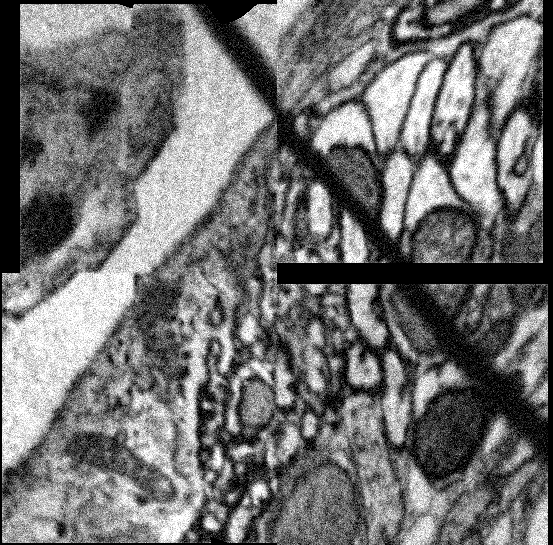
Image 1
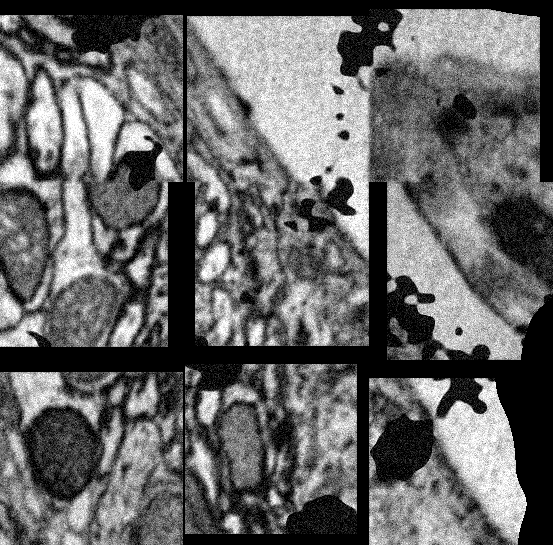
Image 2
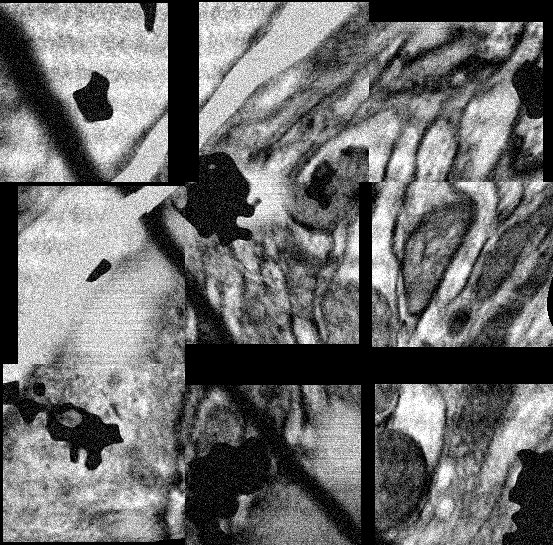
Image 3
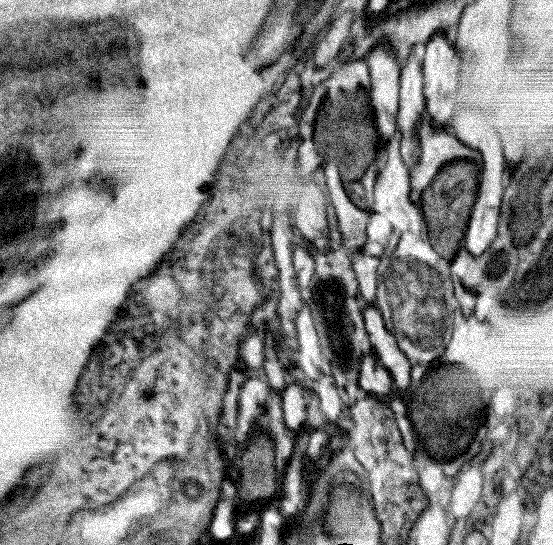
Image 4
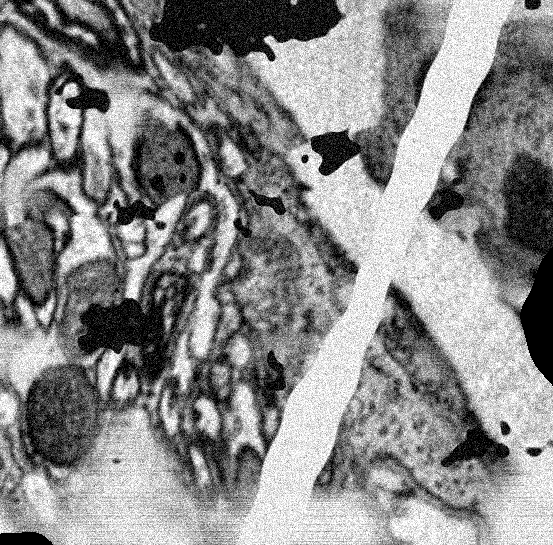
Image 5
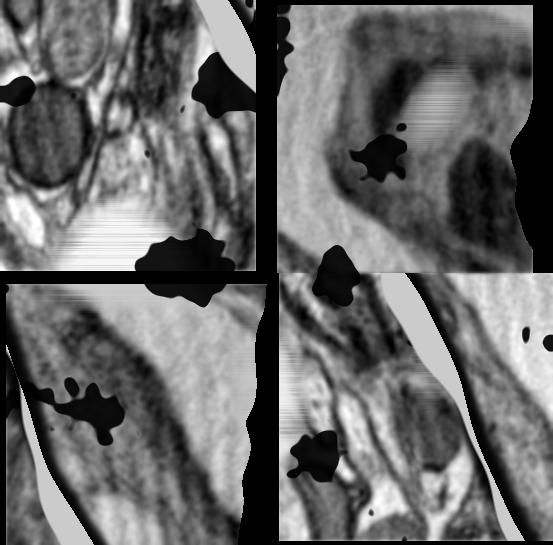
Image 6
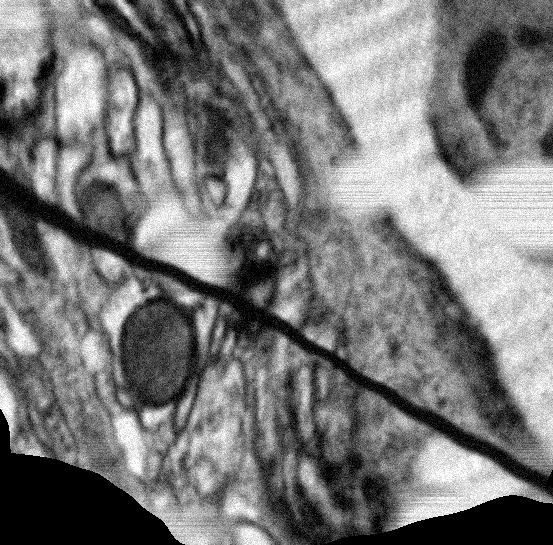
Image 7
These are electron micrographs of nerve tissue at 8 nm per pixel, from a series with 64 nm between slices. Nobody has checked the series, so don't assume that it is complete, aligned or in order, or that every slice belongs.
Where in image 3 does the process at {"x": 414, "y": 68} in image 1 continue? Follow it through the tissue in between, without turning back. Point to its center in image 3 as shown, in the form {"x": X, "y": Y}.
{"x": 377, "y": 136}

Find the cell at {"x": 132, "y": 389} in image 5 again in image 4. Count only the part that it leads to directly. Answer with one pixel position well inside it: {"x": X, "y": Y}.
{"x": 376, "y": 381}

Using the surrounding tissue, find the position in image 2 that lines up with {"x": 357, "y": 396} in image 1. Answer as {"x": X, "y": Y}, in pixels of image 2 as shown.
{"x": 146, "y": 416}

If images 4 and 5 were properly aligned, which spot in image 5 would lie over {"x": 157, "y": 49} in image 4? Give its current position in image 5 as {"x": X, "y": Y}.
{"x": 369, "y": 37}

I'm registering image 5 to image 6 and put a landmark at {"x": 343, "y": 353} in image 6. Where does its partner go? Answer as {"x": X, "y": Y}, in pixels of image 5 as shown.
{"x": 99, "y": 74}

